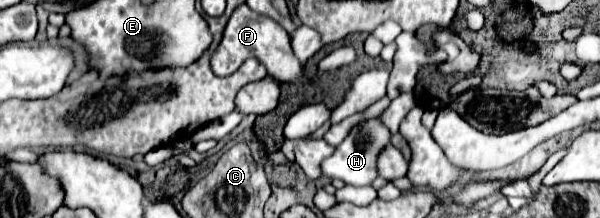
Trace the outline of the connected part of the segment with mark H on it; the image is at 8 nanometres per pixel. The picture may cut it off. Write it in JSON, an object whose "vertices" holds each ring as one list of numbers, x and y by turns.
{"vertices":[[377,115,377,117,365,119,365,121,357,123,349,131,349,135,343,139,343,143,335,147,335,153,327,161,323,161,323,175,331,177,331,179,341,179,347,185,355,185,355,187,371,185,379,175,377,159,387,149,389,143,391,143,391,131,381,121,381,117]]}

